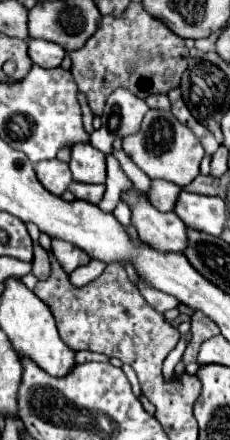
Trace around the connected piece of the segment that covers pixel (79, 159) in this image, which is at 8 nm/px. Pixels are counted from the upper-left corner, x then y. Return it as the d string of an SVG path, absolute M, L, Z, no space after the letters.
M76 144L72 148L70 170L74 180L86 184L104 184L106 182L106 162L100 150L94 150L90 144Z

